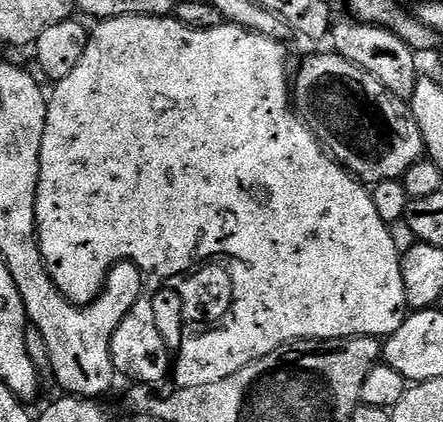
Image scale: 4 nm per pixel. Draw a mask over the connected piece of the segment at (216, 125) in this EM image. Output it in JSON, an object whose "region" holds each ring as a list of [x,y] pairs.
{"region":[[[120,16],[120,17],[119,17],[119,18],[115,18],[115,19],[114,19],[114,20],[102,20],[102,21],[100,21],[100,23],[98,23],[98,24],[97,24],[97,25],[96,25],[96,27],[97,27],[97,29],[96,29],[96,28],[95,28],[95,27],[94,27],[94,28],[93,28],[93,29],[92,29],[92,31],[90,31],[90,34],[89,34],[89,41],[88,41],[88,42],[87,42],[87,50],[86,50],[86,51],[85,51],[85,53],[84,53],[84,54],[83,54],[83,59],[82,59],[82,60],[81,60],[81,61],[80,61],[80,62],[79,62],[79,66],[75,66],[75,70],[71,70],[71,74],[67,74],[67,78],[66,78],[66,79],[65,79],[65,80],[64,80],[64,82],[61,82],[61,83],[58,83],[58,84],[57,84],[57,85],[56,85],[56,88],[57,88],[57,100],[55,100],[55,98],[53,98],[53,99],[50,99],[50,100],[49,100],[49,109],[48,109],[48,110],[47,110],[47,118],[46,118],[46,119],[45,119],[45,133],[44,133],[44,134],[43,134],[43,146],[42,146],[42,147],[41,147],[41,165],[40,165],[40,166],[39,166],[39,186],[38,186],[38,187],[37,187],[37,201],[36,201],[36,202],[35,202],[35,218],[36,218],[36,219],[37,219],[37,245],[38,245],[38,246],[40,246],[40,248],[41,248],[41,253],[42,253],[42,254],[43,254],[43,258],[44,258],[44,259],[45,259],[45,265],[46,265],[46,266],[47,266],[47,270],[48,270],[48,271],[49,271],[49,273],[50,273],[50,274],[51,274],[51,278],[52,278],[52,279],[53,279],[53,281],[54,281],[54,282],[55,282],[55,286],[56,286],[56,287],[57,287],[57,289],[59,289],[59,291],[61,291],[61,292],[62,292],[62,294],[64,294],[64,295],[65,295],[65,297],[67,297],[67,298],[68,298],[68,300],[70,300],[70,301],[71,301],[71,303],[73,303],[73,304],[79,304],[79,305],[82,305],[82,306],[84,306],[84,305],[87,305],[87,304],[91,304],[91,303],[93,303],[93,301],[94,301],[94,300],[96,300],[96,299],[97,299],[97,297],[98,297],[98,296],[100,296],[100,295],[101,295],[101,293],[102,293],[102,292],[104,292],[104,290],[105,290],[105,280],[106,280],[106,279],[107,279],[107,278],[108,278],[108,277],[109,277],[109,272],[110,272],[110,271],[111,271],[111,269],[112,269],[112,268],[114,268],[114,266],[116,266],[116,264],[117,264],[117,263],[118,263],[118,262],[120,262],[120,260],[129,260],[129,261],[131,261],[131,263],[133,263],[133,264],[138,264],[138,266],[140,266],[140,268],[141,268],[141,270],[142,270],[142,273],[145,273],[145,274],[150,274],[150,273],[149,273],[149,272],[157,272],[157,276],[158,276],[158,278],[159,278],[159,279],[161,279],[161,285],[159,285],[159,286],[158,286],[158,288],[157,288],[157,292],[158,292],[158,294],[159,294],[159,295],[161,295],[161,296],[169,296],[169,297],[171,297],[171,298],[177,298],[177,297],[179,297],[179,296],[182,296],[182,298],[183,298],[183,299],[185,299],[185,300],[189,300],[189,304],[185,304],[185,305],[183,305],[183,306],[182,306],[182,308],[181,308],[181,312],[179,312],[179,313],[177,313],[177,314],[176,314],[176,316],[175,316],[175,338],[174,338],[174,340],[173,340],[173,341],[171,341],[171,340],[169,340],[169,341],[167,341],[167,342],[166,342],[166,344],[157,344],[157,343],[159,343],[159,342],[160,342],[160,340],[161,340],[161,339],[163,339],[163,338],[164,338],[164,336],[165,336],[165,332],[164,332],[164,330],[163,330],[163,329],[161,329],[161,324],[160,324],[160,322],[159,322],[159,321],[157,321],[157,320],[141,320],[141,316],[140,316],[140,314],[139,314],[139,313],[140,313],[140,311],[137,311],[137,310],[134,310],[134,311],[132,311],[132,312],[130,312],[130,313],[129,313],[129,315],[128,315],[128,316],[126,316],[126,318],[125,318],[125,321],[123,321],[123,323],[121,323],[121,325],[119,325],[119,326],[118,326],[118,328],[116,328],[116,329],[115,329],[115,331],[114,331],[114,332],[113,332],[113,341],[112,341],[112,342],[111,342],[111,354],[112,354],[112,355],[113,355],[113,366],[114,366],[114,369],[116,369],[116,371],[117,371],[117,372],[118,372],[118,373],[120,373],[120,375],[121,375],[121,372],[122,372],[122,374],[123,374],[123,375],[125,375],[125,376],[130,376],[130,378],[131,378],[131,379],[130,379],[130,381],[133,381],[133,382],[140,382],[140,383],[143,383],[143,384],[147,384],[147,385],[152,385],[152,384],[153,384],[153,383],[154,383],[154,381],[153,381],[153,372],[154,372],[154,374],[155,374],[155,375],[157,375],[157,376],[161,376],[161,375],[163,375],[163,374],[164,374],[164,372],[165,372],[165,371],[167,371],[167,370],[168,370],[168,368],[169,368],[169,363],[171,363],[171,362],[172,362],[172,360],[173,360],[173,380],[174,380],[174,381],[173,381],[173,382],[172,382],[172,383],[173,383],[173,384],[174,384],[174,385],[176,385],[176,387],[178,387],[178,388],[186,388],[186,387],[187,387],[187,386],[207,386],[207,385],[208,385],[208,384],[210,384],[210,383],[211,383],[211,382],[220,382],[220,380],[222,380],[222,378],[231,378],[231,377],[232,377],[232,376],[234,376],[234,375],[235,375],[235,374],[236,374],[236,372],[238,372],[238,371],[239,371],[239,370],[243,370],[243,366],[247,366],[247,365],[248,365],[248,364],[253,364],[253,363],[254,363],[254,362],[256,362],[256,361],[257,361],[257,360],[258,360],[258,359],[259,359],[259,358],[263,358],[263,357],[264,357],[264,356],[266,356],[266,355],[267,355],[267,354],[271,354],[271,353],[272,353],[272,352],[274,352],[274,351],[275,351],[275,350],[279,350],[279,349],[280,349],[280,348],[281,348],[281,347],[282,347],[282,346],[283,346],[283,345],[285,345],[285,344],[294,344],[294,342],[295,342],[295,341],[296,341],[296,340],[350,340],[350,339],[351,339],[351,338],[355,338],[355,337],[356,337],[356,336],[375,336],[375,337],[378,337],[378,338],[387,338],[387,337],[388,337],[388,336],[390,336],[390,335],[391,335],[391,334],[395,334],[395,330],[399,330],[399,326],[403,326],[403,322],[404,322],[404,321],[405,321],[405,318],[406,318],[406,315],[407,315],[407,305],[406,305],[406,302],[405,302],[405,291],[404,291],[404,290],[403,290],[403,274],[402,274],[402,273],[401,273],[401,254],[400,254],[400,253],[398,253],[398,252],[397,252],[397,250],[396,250],[396,248],[395,248],[395,244],[394,244],[394,242],[393,242],[393,241],[392,241],[392,234],[391,234],[391,232],[390,232],[390,225],[388,225],[388,224],[385,224],[385,223],[384,223],[384,222],[383,222],[383,218],[379,218],[379,214],[378,214],[378,213],[377,213],[377,212],[376,212],[376,211],[375,211],[375,202],[374,202],[374,201],[373,201],[373,194],[372,194],[372,191],[370,191],[370,189],[369,189],[369,188],[368,188],[368,187],[366,187],[366,185],[365,185],[365,184],[364,184],[364,183],[362,183],[362,181],[360,181],[360,180],[358,180],[358,179],[357,179],[357,177],[356,177],[356,176],[354,176],[354,175],[353,175],[353,173],[351,173],[351,172],[348,172],[348,170],[347,170],[347,169],[346,169],[346,168],[345,168],[345,167],[343,167],[343,166],[342,166],[342,164],[338,164],[338,163],[337,163],[337,161],[336,161],[336,160],[334,160],[334,159],[333,159],[333,157],[332,157],[332,156],[330,156],[330,155],[329,155],[329,153],[328,153],[328,152],[326,152],[326,151],[325,151],[325,149],[324,149],[324,148],[322,148],[322,146],[321,146],[321,144],[320,144],[320,143],[319,143],[319,141],[317,141],[317,138],[316,138],[316,136],[314,136],[314,135],[313,135],[313,132],[312,132],[312,131],[311,131],[311,129],[309,129],[309,127],[307,127],[307,126],[306,126],[306,125],[305,125],[305,121],[304,121],[304,120],[302,120],[302,119],[301,119],[301,117],[300,117],[300,116],[298,116],[298,115],[297,115],[297,113],[296,113],[296,111],[295,111],[295,105],[294,105],[294,103],[293,103],[293,101],[292,101],[292,99],[291,99],[291,68],[290,68],[290,72],[289,72],[289,52],[288,52],[288,50],[287,50],[287,49],[285,49],[285,47],[286,47],[286,45],[285,45],[285,44],[284,44],[284,43],[282,43],[282,41],[280,41],[280,40],[275,40],[275,39],[273,39],[273,37],[272,37],[272,36],[264,36],[264,35],[263,35],[263,34],[259,34],[259,33],[258,33],[258,32],[249,32],[249,31],[248,31],[248,30],[246,30],[246,28],[241,28],[241,27],[239,27],[239,26],[238,26],[238,25],[237,25],[237,24],[230,24],[230,23],[228,23],[228,24],[227,24],[227,25],[226,25],[226,26],[222,26],[222,27],[219,27],[219,28],[188,28],[188,26],[186,26],[186,24],[181,24],[181,23],[179,23],[179,21],[178,21],[178,20],[177,20],[177,19],[175,19],[175,18],[170,18],[170,17],[167,17],[167,16]]]}

